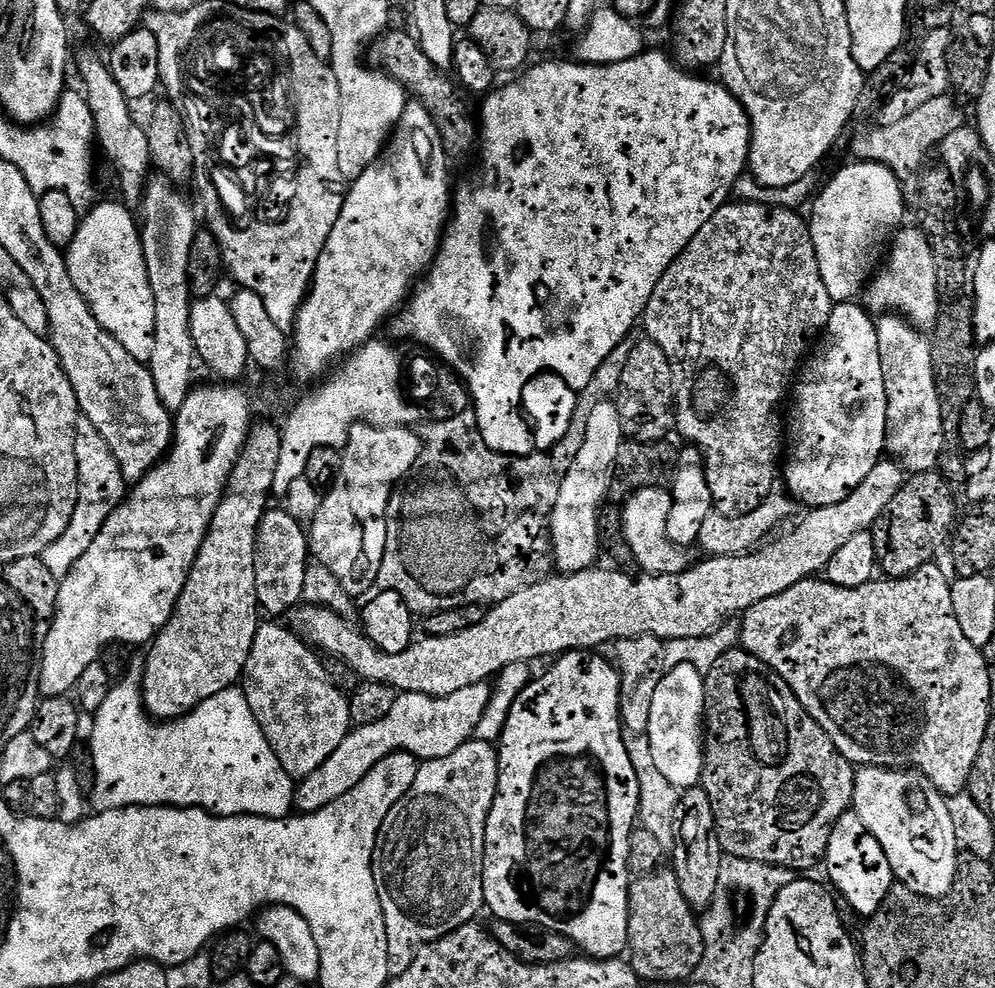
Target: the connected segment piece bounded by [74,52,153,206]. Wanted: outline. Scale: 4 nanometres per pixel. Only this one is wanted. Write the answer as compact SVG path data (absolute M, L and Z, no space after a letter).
M84 52L77 64L75 61L74 68L75 71L76 68L80 71L80 80L84 83L82 91L88 98L88 105L96 123L96 140L99 147L100 144L104 147L105 154L112 159L112 164L116 167L116 176L120 179L120 192L124 195L121 196L123 203L129 206L139 205L144 198L144 186L153 167L148 133L142 127L141 121L139 124L132 117L133 105L128 97L122 94L122 86L114 82L103 55L100 57L96 52Z

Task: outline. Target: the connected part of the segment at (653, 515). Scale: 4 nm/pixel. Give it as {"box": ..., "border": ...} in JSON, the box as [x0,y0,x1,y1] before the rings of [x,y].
{"box":[622,487,690,576],"border":[[[667,487],[663,488],[641,488],[631,493],[632,497],[624,504],[624,534],[622,540],[628,544],[630,550],[633,551],[633,558],[636,559],[637,565],[645,573],[653,576],[669,576],[670,574],[678,574],[685,572],[690,566],[690,559],[683,547],[675,544],[668,537],[668,515],[670,514],[670,506],[672,505],[672,493]]]}

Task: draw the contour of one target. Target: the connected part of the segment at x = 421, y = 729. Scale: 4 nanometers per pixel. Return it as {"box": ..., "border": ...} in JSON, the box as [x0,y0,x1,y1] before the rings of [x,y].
{"box":[294,683,494,813],"border":[[[491,683],[466,686],[466,690],[458,690],[458,694],[449,696],[427,696],[417,692],[405,692],[397,695],[390,714],[386,718],[378,718],[378,722],[370,722],[353,727],[346,738],[342,738],[342,746],[314,770],[314,774],[303,777],[294,788],[294,808],[297,813],[317,812],[330,802],[338,802],[342,794],[350,794],[382,758],[395,752],[409,752],[417,760],[437,760],[446,758],[446,754],[454,754],[458,746],[467,744],[476,734],[478,722],[484,717],[488,703],[492,701],[494,691]]]}

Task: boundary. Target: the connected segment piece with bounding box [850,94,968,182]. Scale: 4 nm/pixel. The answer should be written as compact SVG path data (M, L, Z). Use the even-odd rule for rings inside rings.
M953 95L939 96L923 106L918 106L909 117L888 124L876 124L874 128L863 129L855 135L850 152L857 161L886 165L902 182L913 180L921 173L923 162L928 152L951 132L967 125L965 112L953 99ZM872 128L872 129L871 129ZM922 166L922 167L921 167Z

